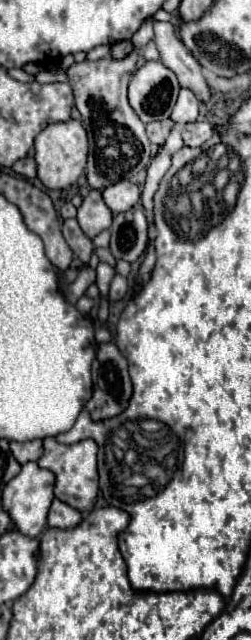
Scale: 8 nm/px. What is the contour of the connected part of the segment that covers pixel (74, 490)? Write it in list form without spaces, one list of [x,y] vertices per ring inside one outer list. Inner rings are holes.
[[[45,437],[43,455],[37,463],[39,463],[39,467],[53,471],[57,499],[69,503],[71,507],[79,509],[81,513],[87,513],[93,509],[99,485],[97,485],[97,445],[91,439],[79,441],[73,445],[61,445],[53,437]]]

